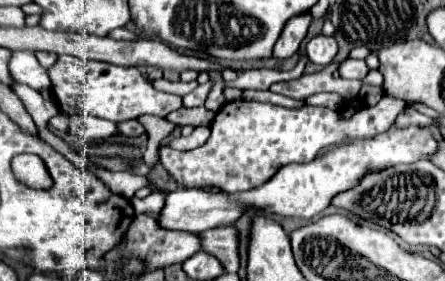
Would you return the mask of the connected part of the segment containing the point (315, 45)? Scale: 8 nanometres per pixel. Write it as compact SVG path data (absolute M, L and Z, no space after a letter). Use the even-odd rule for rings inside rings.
M320 34L308 42L306 50L308 50L308 58L312 64L328 66L334 60L334 56L338 54L338 44L332 36Z

